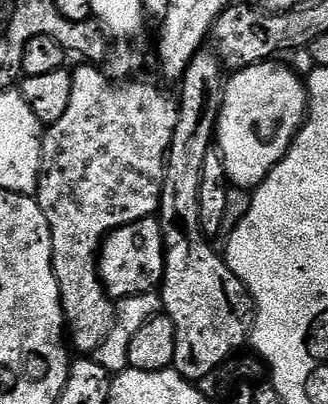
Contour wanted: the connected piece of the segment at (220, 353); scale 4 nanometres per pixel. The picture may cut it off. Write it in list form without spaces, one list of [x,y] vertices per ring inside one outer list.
[[[204,47],[189,63],[178,86],[177,131],[167,153],[167,170],[163,180],[163,198],[159,200],[157,220],[163,232],[165,267],[161,282],[162,312],[177,327],[175,372],[198,383],[222,361],[238,354],[249,341],[249,322],[253,317],[251,294],[237,279],[226,260],[210,245],[199,223],[201,167],[205,155],[212,152],[215,122],[225,84],[225,70],[214,48]]]

